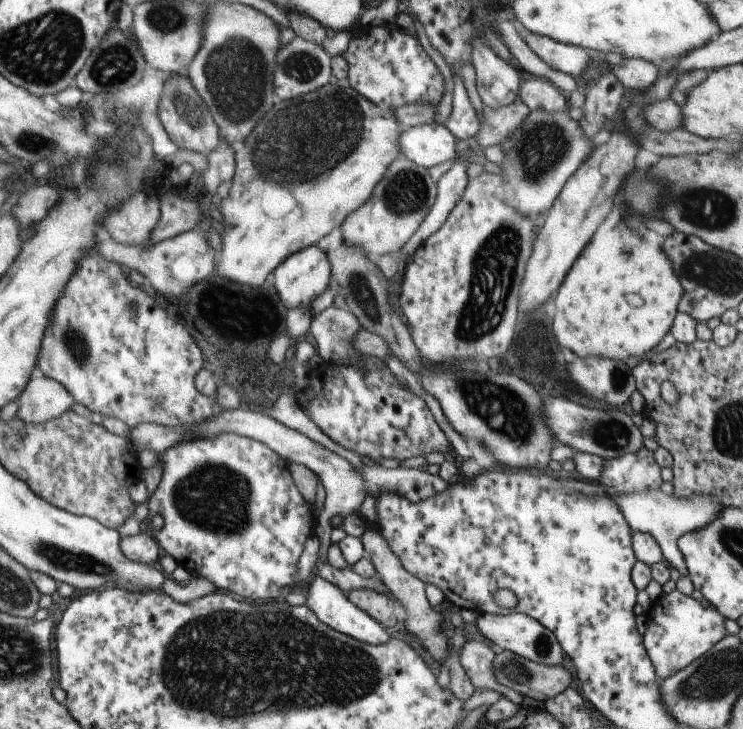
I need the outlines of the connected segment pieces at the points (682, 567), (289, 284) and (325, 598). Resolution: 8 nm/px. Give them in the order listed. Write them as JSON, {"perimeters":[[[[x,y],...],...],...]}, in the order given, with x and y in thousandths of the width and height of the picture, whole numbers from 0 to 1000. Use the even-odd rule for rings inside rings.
{"perimeters":[[[[888,671],[869,675],[869,678],[829,678],[826,672],[818,675],[824,679],[826,691],[834,697],[834,702],[837,702],[840,713],[845,716],[851,731],[875,733],[886,743],[894,768],[902,771],[918,790],[926,790],[927,785],[923,779],[923,771],[921,771],[921,763],[918,763],[915,752],[910,749],[913,738],[961,716],[961,711],[974,700],[966,686],[961,686],[958,680],[948,680],[948,678],[934,678],[929,683],[913,683],[913,680],[907,680],[907,676],[894,678]]],[[[428,336],[412,337],[409,343],[393,348],[380,359],[369,374],[369,392],[377,412],[385,422],[412,422],[423,409],[428,409],[439,392],[443,392],[445,383],[445,365],[440,346]]],[[[424,790],[415,801],[415,812],[412,818],[412,831],[417,833],[417,837],[425,842],[425,845],[439,859],[472,872],[485,881],[498,885],[520,883],[526,875],[525,866],[506,853],[497,842],[493,842],[489,837],[485,837],[482,831],[476,831],[475,826],[467,819],[455,804],[450,804],[450,800],[433,793],[433,790]]]]}

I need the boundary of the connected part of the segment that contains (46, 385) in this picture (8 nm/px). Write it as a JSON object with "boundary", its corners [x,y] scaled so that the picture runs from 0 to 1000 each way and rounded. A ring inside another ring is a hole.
{"boundary":[[[62,516],[42,519],[26,545],[24,573],[46,580],[58,580],[83,571],[101,551],[93,535]]]}

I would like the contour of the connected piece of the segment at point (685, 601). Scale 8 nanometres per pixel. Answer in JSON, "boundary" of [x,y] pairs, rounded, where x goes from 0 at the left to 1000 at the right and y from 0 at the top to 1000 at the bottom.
{"boundary":[[[911,808],[878,827],[869,842],[871,861],[864,883],[886,930],[896,933],[923,916],[978,871],[974,846],[958,830],[950,823],[939,826],[930,816],[921,816]]]}

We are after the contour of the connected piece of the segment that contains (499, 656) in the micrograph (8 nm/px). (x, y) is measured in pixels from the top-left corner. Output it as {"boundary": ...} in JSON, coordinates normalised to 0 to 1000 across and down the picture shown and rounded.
{"boundary":[[[684,890],[670,893],[665,903],[665,930],[678,938],[682,944],[689,944],[699,952],[711,955],[716,960],[734,963],[736,957],[748,955],[759,949],[764,942],[770,941],[773,930],[770,923],[760,918],[756,911],[754,914],[738,914],[738,911],[724,911],[709,903],[697,900]]]}

